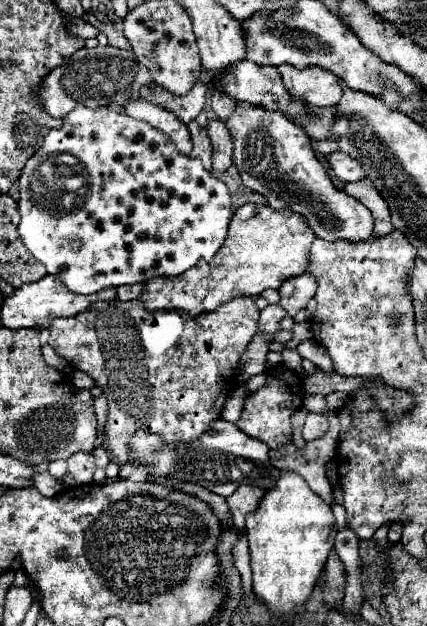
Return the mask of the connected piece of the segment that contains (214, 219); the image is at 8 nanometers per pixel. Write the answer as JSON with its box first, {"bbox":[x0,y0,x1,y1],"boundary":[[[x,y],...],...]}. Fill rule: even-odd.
{"bbox":[18,105,234,295],"boundary":[[[78,105],[68,113],[64,125],[60,129],[50,129],[44,145],[28,159],[18,183],[18,209],[22,215],[18,231],[26,249],[48,273],[60,277],[70,291],[80,295],[92,295],[120,285],[146,283],[156,275],[174,277],[194,267],[200,259],[210,261],[222,247],[228,223],[234,215],[226,183],[212,177],[200,159],[184,157],[160,129],[140,119],[132,119],[126,113],[116,113],[110,107],[88,109]],[[62,155],[76,157],[78,165],[70,169],[70,175],[54,179],[56,161]],[[42,181],[48,189],[46,195],[56,195],[56,199],[42,199]]]}

